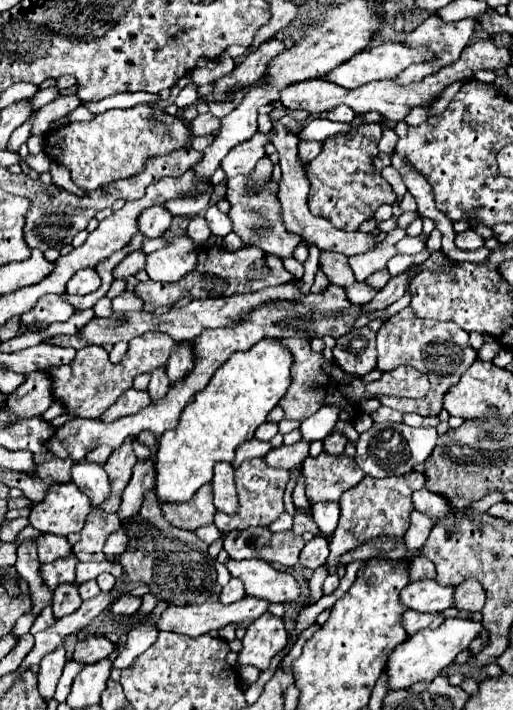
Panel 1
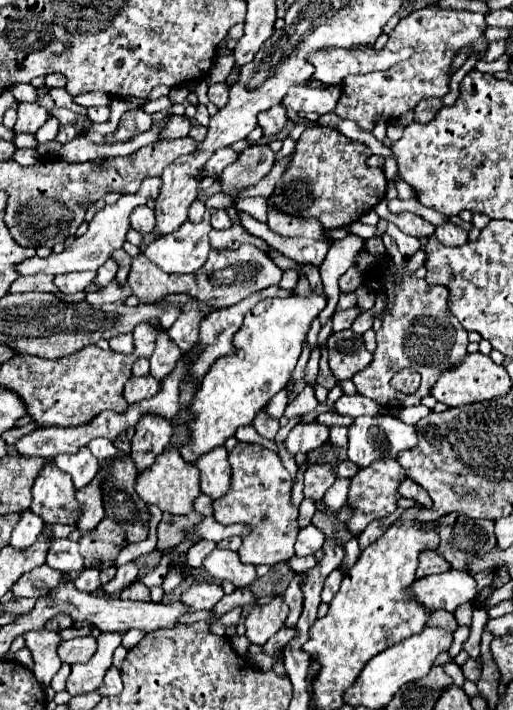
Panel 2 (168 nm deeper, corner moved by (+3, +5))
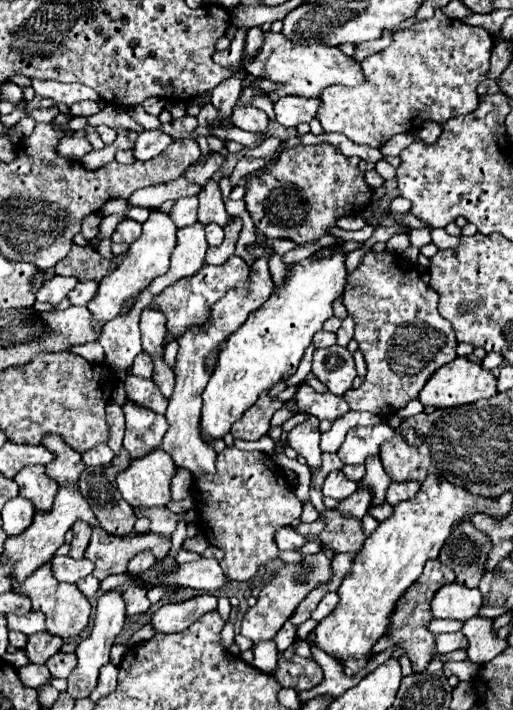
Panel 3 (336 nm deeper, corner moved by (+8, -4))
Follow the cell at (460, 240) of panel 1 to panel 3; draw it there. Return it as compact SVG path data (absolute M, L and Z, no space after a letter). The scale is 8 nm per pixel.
M432 230L432 242L440 248L440 250L450 250L456 248L456 244L460 242L456 236L450 236L446 230Z

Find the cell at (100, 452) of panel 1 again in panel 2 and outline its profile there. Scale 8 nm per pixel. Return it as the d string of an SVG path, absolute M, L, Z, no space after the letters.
M93 439L87 447L91 449L91 453L93 453L99 461L109 459L109 457L115 457L115 455L119 453L119 449L117 449L109 439Z

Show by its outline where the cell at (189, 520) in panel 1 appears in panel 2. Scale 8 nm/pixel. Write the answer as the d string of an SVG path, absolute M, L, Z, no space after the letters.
M169 445L169 447L165 447L163 453L157 455L155 463L149 469L145 469L143 473L137 475L135 491L145 503L149 503L149 505L153 503L153 505L161 507L165 513L185 515L185 513L193 511L193 501L197 495L201 495L199 471L195 465L187 463L173 445Z

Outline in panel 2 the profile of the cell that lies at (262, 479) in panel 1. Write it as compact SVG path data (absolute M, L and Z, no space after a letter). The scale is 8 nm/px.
M237 443L237 447L229 451L229 463L231 487L223 497L213 501L213 515L221 525L241 524L251 529L249 535L241 537L243 545L237 551L241 563L275 565L287 561L295 555L293 545L299 531L299 507L291 503L293 479L289 471L283 467L275 451L255 443Z

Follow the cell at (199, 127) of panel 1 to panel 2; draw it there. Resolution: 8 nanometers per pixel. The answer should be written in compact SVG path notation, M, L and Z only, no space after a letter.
M177 115L161 129L159 139L179 139L189 135L189 129L191 129L191 121L185 115Z

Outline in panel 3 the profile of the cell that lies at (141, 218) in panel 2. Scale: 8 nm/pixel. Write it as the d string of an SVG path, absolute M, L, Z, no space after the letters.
M124 218L124 220L118 224L118 228L116 228L114 236L112 236L112 242L132 244L134 240L140 238L140 232L142 232L142 224L140 224L140 222L136 222L136 220L132 220L132 218Z

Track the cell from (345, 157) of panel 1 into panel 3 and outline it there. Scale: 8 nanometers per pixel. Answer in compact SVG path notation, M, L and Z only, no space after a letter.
M298 144L280 152L278 162L262 176L246 182L246 208L260 232L268 238L290 238L296 244L320 240L336 228L342 216L362 216L372 204L372 188L358 168L360 158L346 158L330 144Z

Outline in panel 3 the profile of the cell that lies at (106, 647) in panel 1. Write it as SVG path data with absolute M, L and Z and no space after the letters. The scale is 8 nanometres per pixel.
M58 652L56 656L48 658L46 662L50 674L54 678L68 678L68 674L76 668L76 656L74 654L64 654L64 652Z

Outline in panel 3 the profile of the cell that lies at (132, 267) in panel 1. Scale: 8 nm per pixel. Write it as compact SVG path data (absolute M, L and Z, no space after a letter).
M96 280L78 282L76 288L68 294L68 298L70 298L70 302L74 306L84 306L88 300L92 300L92 296L96 296L96 288L98 288L98 282Z

